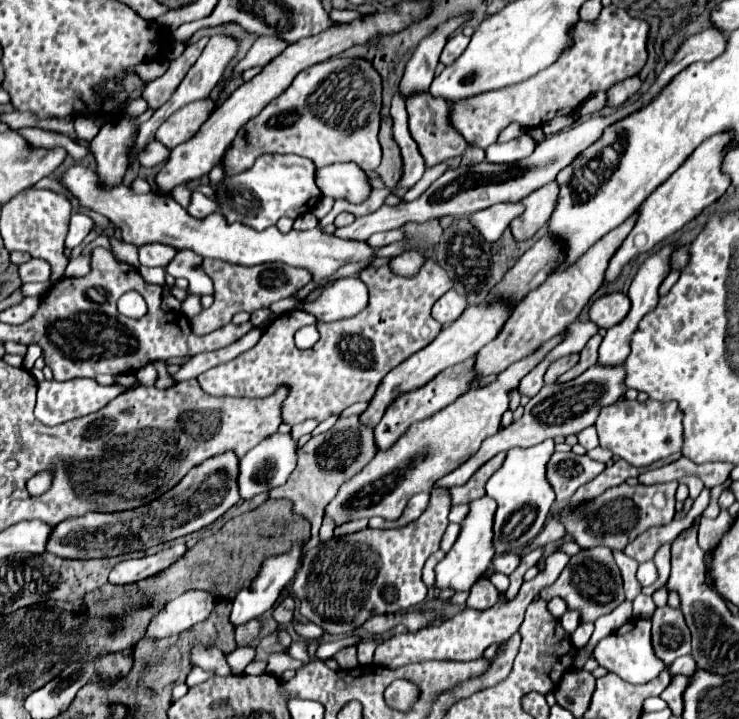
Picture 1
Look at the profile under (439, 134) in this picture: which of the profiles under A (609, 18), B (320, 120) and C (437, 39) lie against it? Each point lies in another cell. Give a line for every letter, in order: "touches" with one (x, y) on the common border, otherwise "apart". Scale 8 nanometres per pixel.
A: touches (454, 126)
B: apart
C: touches (416, 94)

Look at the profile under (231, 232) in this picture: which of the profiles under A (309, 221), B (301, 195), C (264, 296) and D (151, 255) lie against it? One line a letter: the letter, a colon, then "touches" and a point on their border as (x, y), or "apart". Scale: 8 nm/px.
A: touches (305, 229)
B: touches (243, 223)
C: touches (261, 263)
D: touches (160, 243)

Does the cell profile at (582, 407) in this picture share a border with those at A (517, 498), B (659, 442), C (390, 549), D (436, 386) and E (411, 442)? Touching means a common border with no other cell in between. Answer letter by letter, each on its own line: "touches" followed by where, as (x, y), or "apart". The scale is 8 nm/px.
A: touches (529, 446)
B: touches (603, 407)
C: touches (440, 488)
D: apart
E: touches (465, 461)

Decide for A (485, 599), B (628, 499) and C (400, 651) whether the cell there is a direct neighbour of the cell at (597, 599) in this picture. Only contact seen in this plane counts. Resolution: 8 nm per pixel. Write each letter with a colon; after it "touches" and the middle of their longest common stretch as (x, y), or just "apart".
A: apart
B: touches (599, 546)
C: touches (556, 578)

